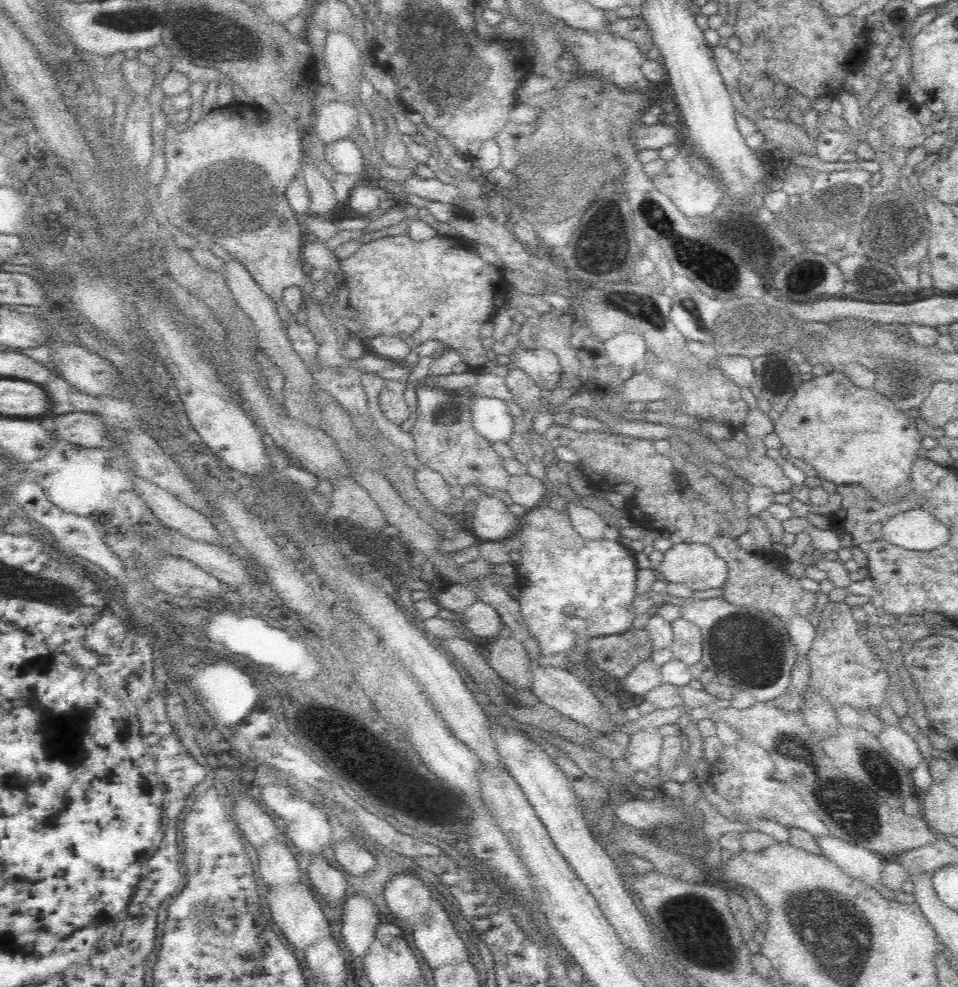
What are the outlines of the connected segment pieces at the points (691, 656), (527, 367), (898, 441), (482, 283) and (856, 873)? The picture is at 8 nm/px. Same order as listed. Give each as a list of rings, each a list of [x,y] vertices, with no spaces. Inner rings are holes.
[[[677,618],[672,622],[672,631],[672,659],[680,660],[688,667],[699,667],[703,654],[703,637],[700,629],[684,621],[684,618]]]
[[[520,346],[509,351],[510,365],[521,368],[548,394],[559,383],[563,372],[557,354],[546,349],[525,349]]]
[[[836,369],[800,384],[773,427],[773,432],[779,436],[782,446],[788,449],[791,460],[805,460],[820,479],[834,482],[837,487],[860,485],[878,501],[899,499],[909,493],[911,468],[918,456],[916,451],[921,447],[925,436],[918,432],[915,419],[909,417],[906,411],[900,410],[894,401],[874,388],[856,386],[844,373]]]
[[[441,230],[430,240],[415,241],[410,235],[385,236],[361,244],[351,257],[339,262],[343,272],[343,283],[349,291],[347,306],[355,314],[355,320],[363,325],[355,336],[360,338],[374,338],[382,335],[396,335],[411,349],[427,340],[437,340],[444,346],[444,350],[455,350],[462,355],[466,366],[482,366],[489,360],[487,350],[482,345],[480,328],[484,322],[489,322],[504,305],[508,283],[503,269],[486,262],[474,253],[474,245],[459,236],[452,236]],[[402,316],[418,316],[420,326],[413,334],[398,331],[396,324]]]
[[[830,834],[818,838],[821,854],[839,865],[850,876],[876,889],[881,884],[886,861],[881,855]]]

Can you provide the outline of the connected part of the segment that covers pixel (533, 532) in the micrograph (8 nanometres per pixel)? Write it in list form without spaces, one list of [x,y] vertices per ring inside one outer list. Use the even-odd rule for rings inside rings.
[[[534,507],[522,517],[520,528],[515,536],[524,547],[519,550],[520,559],[514,563],[517,575],[516,585],[520,587],[519,597],[522,608],[522,619],[528,625],[528,630],[540,645],[542,657],[568,654],[580,643],[577,634],[566,627],[566,606],[574,606],[572,616],[583,618],[587,629],[585,638],[620,635],[633,627],[636,614],[632,601],[636,594],[636,553],[625,548],[618,539],[614,542],[606,538],[588,540],[582,538],[573,527],[566,510],[559,512],[549,507]]]

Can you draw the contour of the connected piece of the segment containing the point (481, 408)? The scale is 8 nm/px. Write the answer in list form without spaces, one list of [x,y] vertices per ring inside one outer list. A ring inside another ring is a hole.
[[[475,396],[472,407],[473,429],[492,444],[508,442],[512,436],[514,419],[505,400]]]

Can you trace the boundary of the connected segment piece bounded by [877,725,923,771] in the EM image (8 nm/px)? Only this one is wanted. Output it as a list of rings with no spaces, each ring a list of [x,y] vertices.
[[[884,725],[877,737],[893,760],[900,762],[906,769],[912,771],[923,761],[918,743],[900,726]]]

